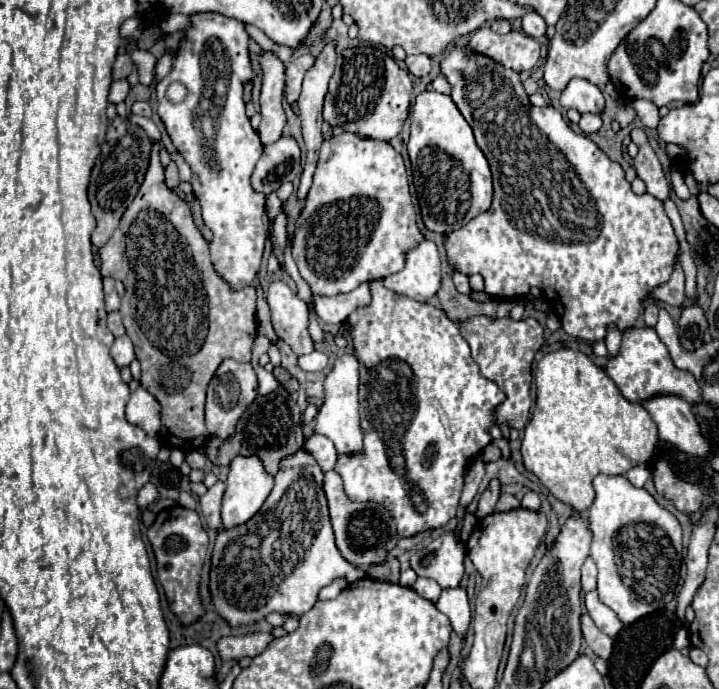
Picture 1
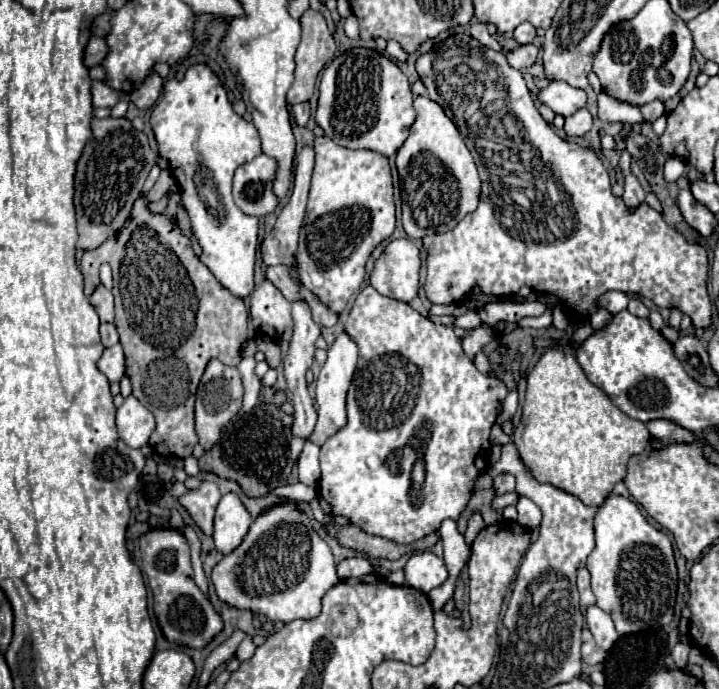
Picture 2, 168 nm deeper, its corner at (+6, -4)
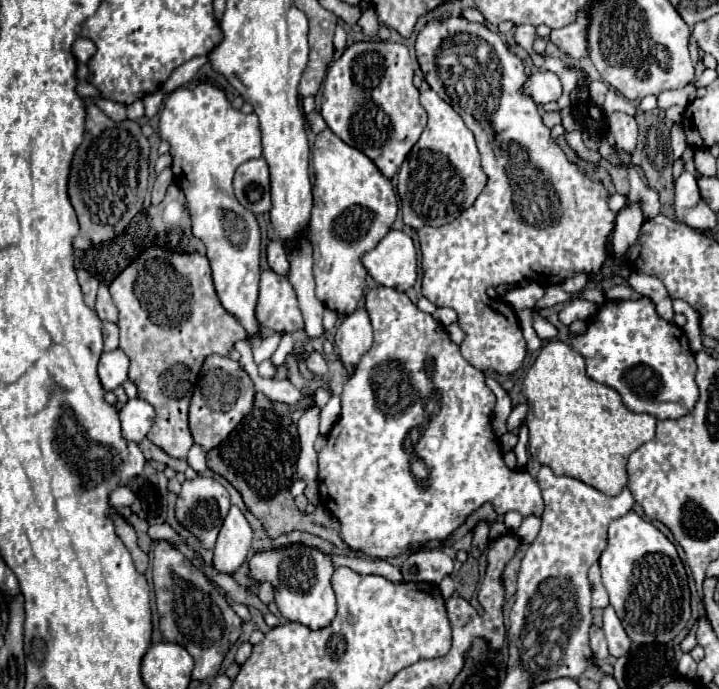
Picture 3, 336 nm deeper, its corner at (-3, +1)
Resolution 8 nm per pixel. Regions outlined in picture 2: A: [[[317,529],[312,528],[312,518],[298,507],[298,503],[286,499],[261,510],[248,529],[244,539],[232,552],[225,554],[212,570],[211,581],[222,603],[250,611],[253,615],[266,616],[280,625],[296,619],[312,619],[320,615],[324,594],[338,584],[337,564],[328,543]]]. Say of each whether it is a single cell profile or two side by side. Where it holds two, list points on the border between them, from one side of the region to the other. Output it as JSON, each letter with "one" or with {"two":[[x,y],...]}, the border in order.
{"A":"one"}

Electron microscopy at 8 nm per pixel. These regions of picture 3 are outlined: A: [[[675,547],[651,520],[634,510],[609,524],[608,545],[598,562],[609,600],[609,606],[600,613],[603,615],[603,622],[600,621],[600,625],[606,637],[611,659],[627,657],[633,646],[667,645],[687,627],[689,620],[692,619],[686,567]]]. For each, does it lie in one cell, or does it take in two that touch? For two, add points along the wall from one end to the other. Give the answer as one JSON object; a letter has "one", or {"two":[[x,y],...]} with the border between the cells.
{"A":{"two":[[609,606],[613,609],[624,632],[633,645]]}}

